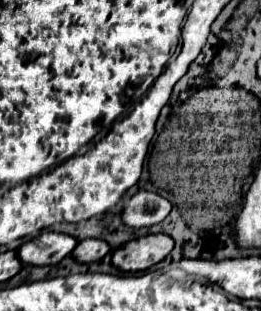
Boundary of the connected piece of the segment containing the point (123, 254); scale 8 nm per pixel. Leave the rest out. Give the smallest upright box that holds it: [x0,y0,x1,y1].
[113,234,175,272]

